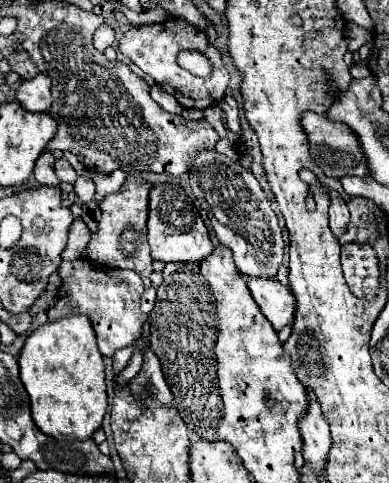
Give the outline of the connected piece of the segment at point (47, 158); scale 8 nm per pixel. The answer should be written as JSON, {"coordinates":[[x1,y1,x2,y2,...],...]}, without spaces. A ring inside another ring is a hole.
{"coordinates":[[49,151,41,153,41,157,39,157,37,163,35,163,35,171,33,171,35,179,37,179,41,185,55,185,55,187,57,187,57,185,61,183,61,181,57,179,57,175,55,175,53,165,55,165,55,157,53,157]]}

